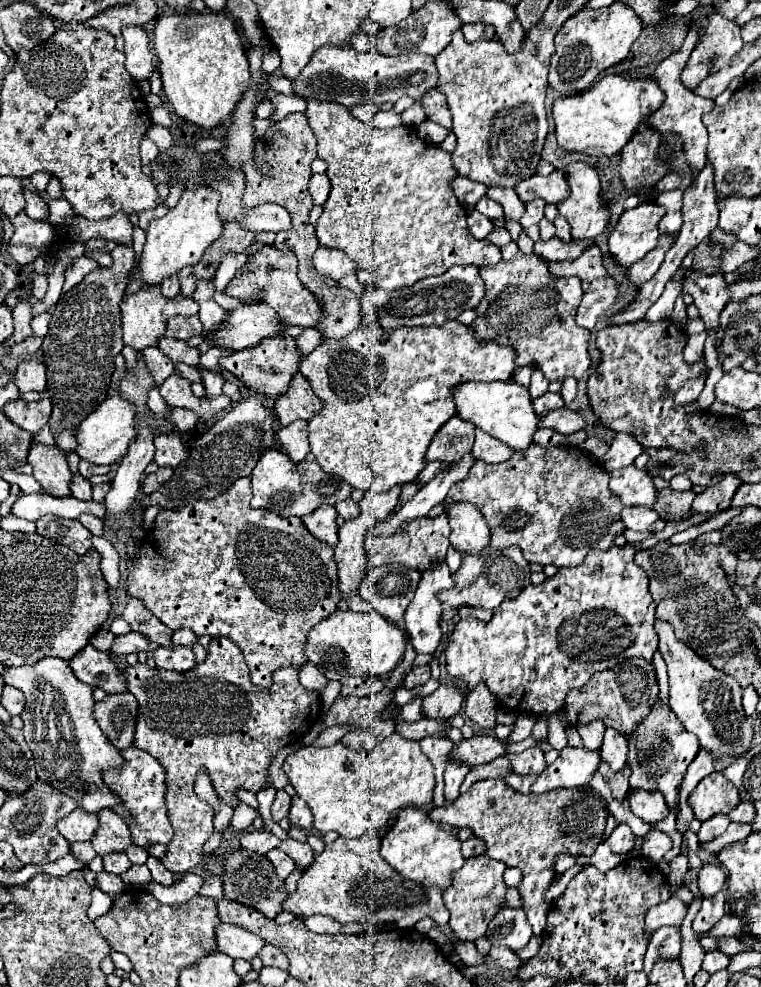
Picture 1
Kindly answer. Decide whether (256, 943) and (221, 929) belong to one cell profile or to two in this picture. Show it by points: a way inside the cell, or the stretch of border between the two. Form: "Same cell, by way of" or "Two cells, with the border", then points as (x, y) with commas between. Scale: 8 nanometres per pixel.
Same cell, by way of (239, 934)

